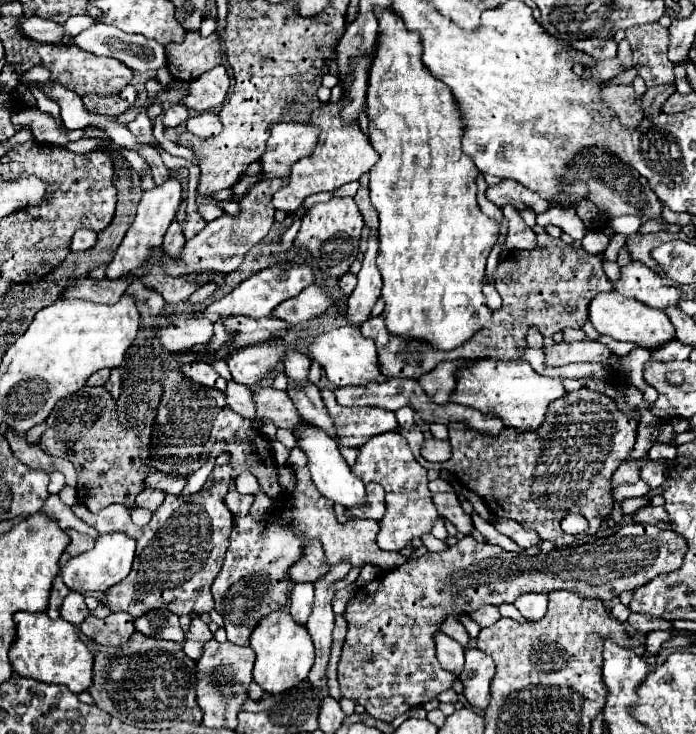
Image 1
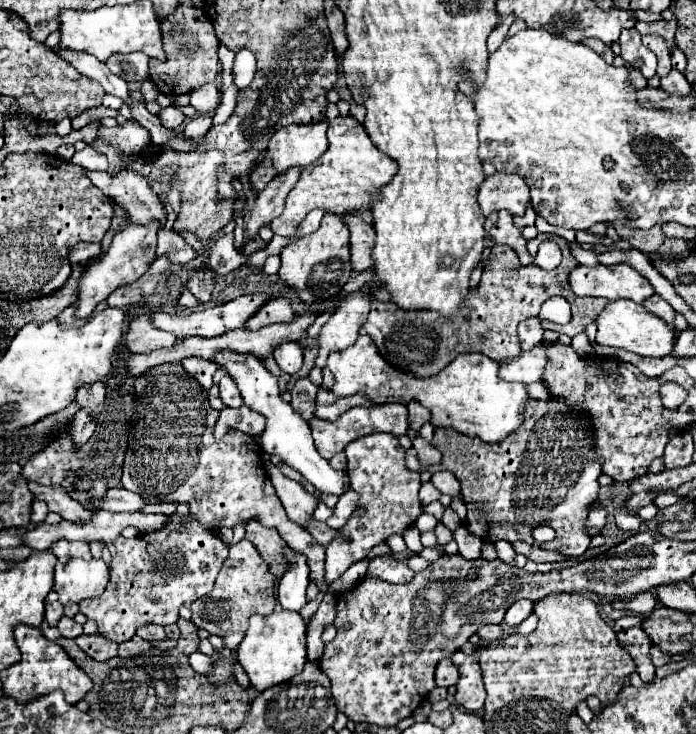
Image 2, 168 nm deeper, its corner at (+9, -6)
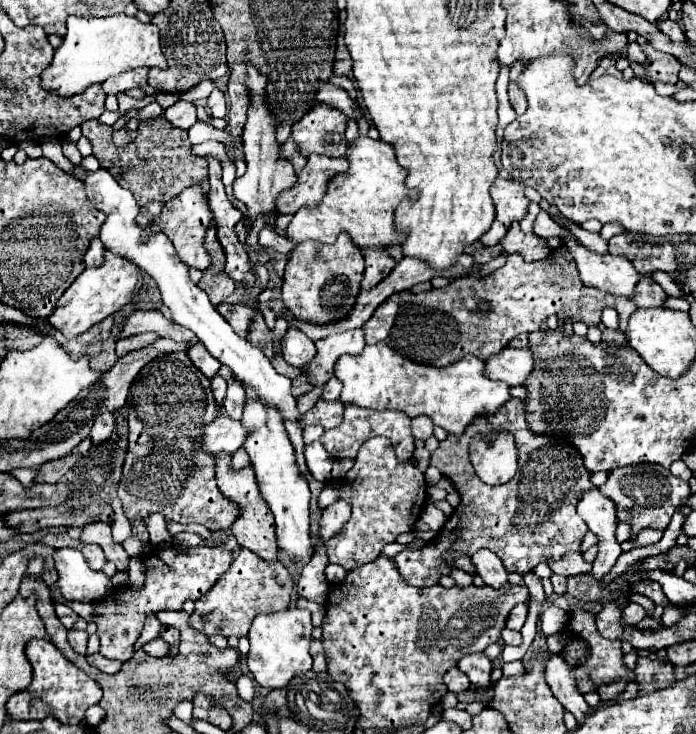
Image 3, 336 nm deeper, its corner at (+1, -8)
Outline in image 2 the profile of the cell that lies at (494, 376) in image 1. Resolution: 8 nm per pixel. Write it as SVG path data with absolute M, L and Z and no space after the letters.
M360 335L356 343L344 351L332 351L328 355L326 367L334 375L332 393L338 397L348 397L354 393L366 393L376 403L402 403L418 399L432 413L430 423L434 427L452 427L464 435L480 437L486 443L500 443L510 433L514 433L524 423L524 407L530 401L524 383L508 383L498 377L500 363L486 359L486 355L466 353L458 355L448 367L432 377L414 379L412 375L402 375L394 371L376 351L370 337Z

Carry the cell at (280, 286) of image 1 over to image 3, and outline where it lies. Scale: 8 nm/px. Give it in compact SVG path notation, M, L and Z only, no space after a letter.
M134 311L132 315L128 315L124 319L122 331L118 333L118 337L130 337L130 335L138 335L138 333L144 333L144 331L154 331L160 337L172 339L176 343L194 343L194 341L198 341L196 335L190 329L172 323L160 311Z

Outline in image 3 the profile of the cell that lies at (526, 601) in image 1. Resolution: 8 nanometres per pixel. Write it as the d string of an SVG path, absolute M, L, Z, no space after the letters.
M522 603L522 605L516 605L508 617L506 617L506 627L508 629L514 629L514 631L520 631L524 621L526 621L526 615L528 615L528 607Z

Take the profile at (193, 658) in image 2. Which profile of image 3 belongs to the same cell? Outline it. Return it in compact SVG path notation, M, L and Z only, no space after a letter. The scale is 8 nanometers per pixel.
M242 675L242 677L236 679L236 687L238 687L238 693L242 695L242 699L248 701L248 703L252 703L254 693L256 693L256 689L254 689L254 681L252 681L250 677Z

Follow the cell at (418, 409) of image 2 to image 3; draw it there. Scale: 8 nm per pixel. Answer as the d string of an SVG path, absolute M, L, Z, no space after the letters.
M426 415L414 417L412 419L412 435L414 435L414 439L426 441L432 435L432 427L434 427L434 423Z

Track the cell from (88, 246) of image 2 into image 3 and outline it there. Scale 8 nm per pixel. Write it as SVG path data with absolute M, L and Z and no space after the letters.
M98 237L90 243L90 247L84 255L84 263L86 263L86 267L100 267L104 263L104 245Z

